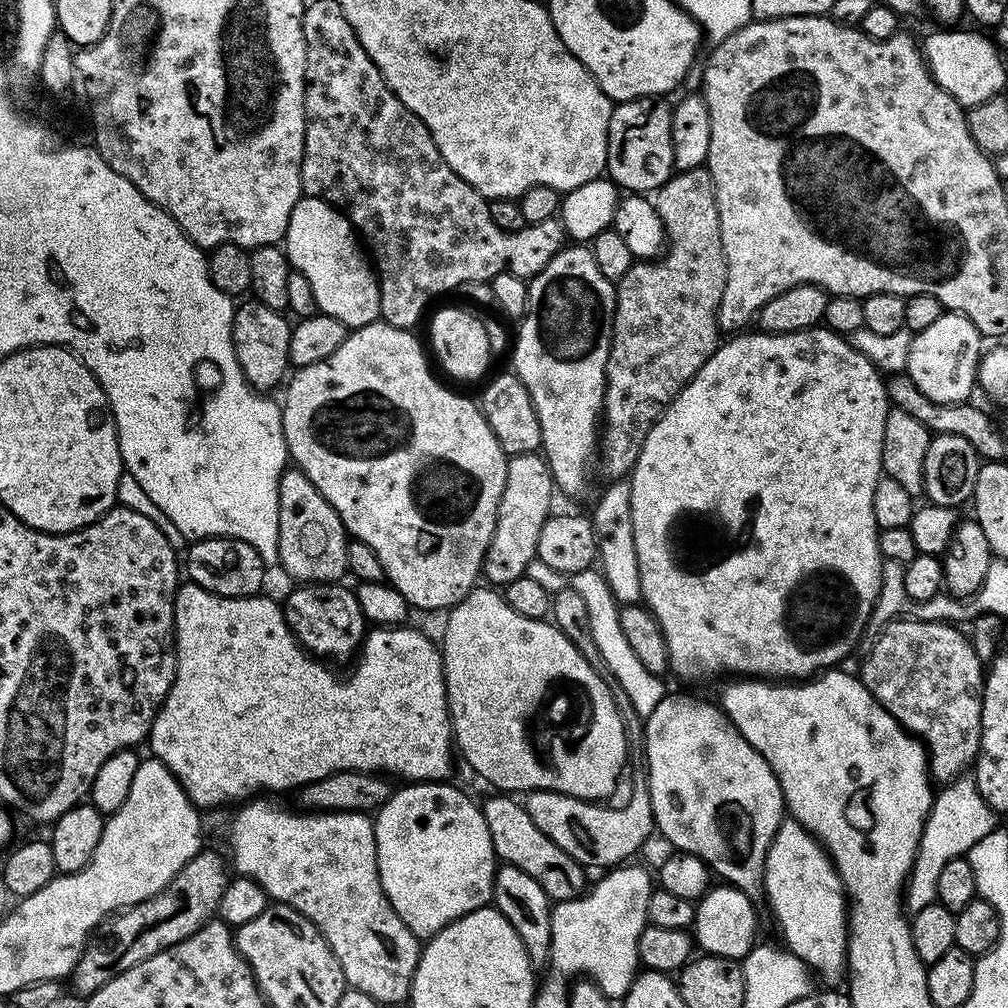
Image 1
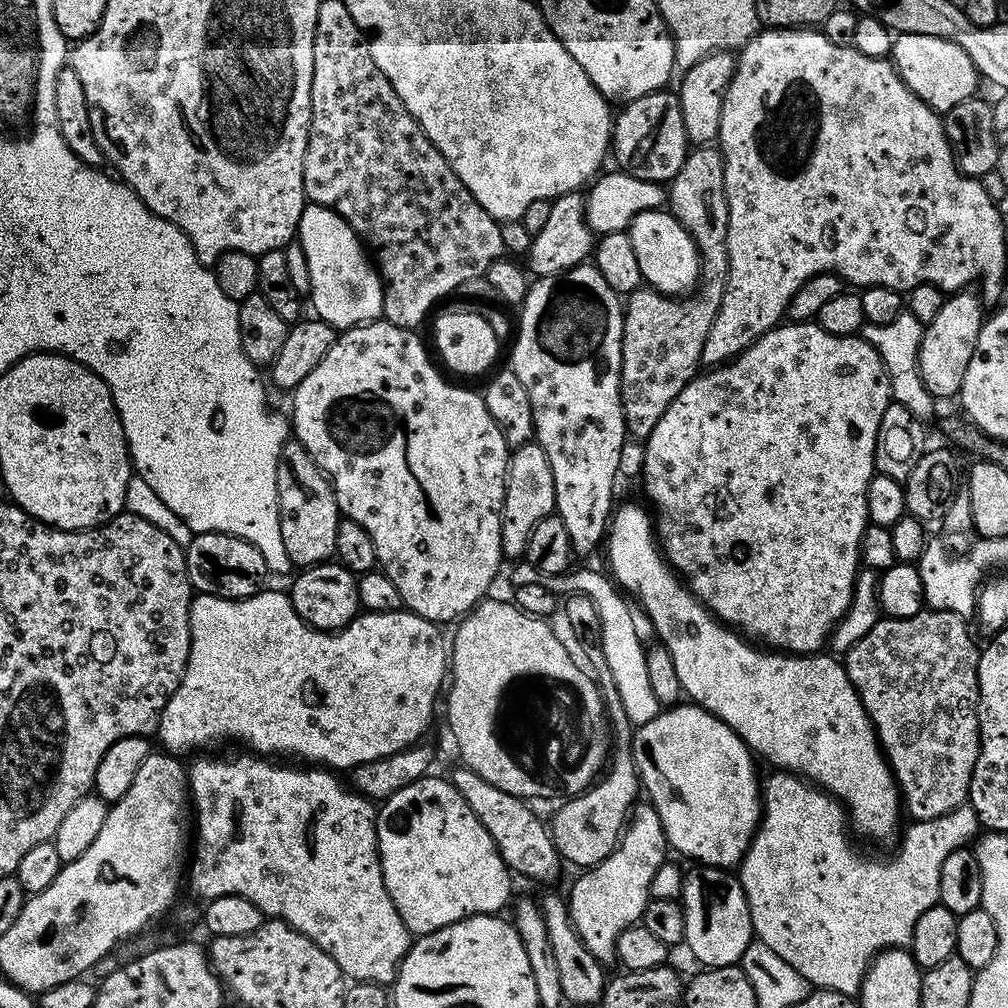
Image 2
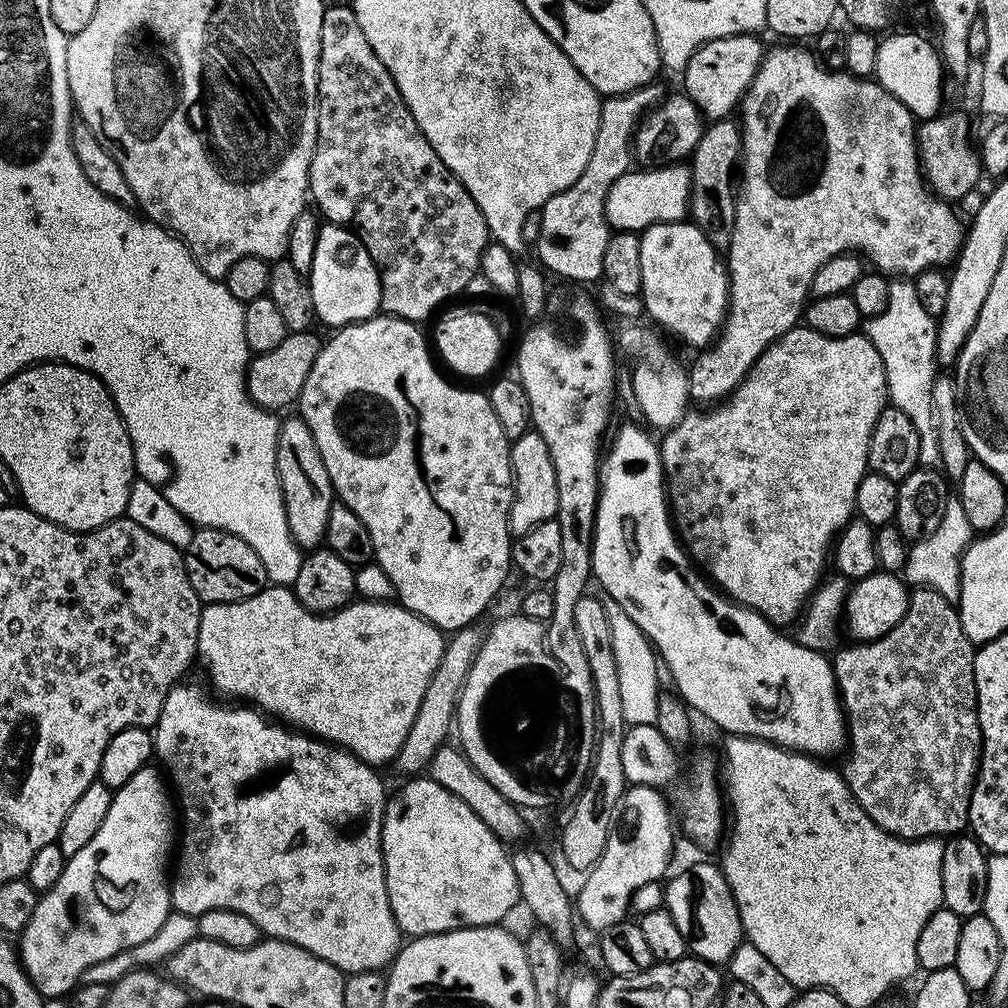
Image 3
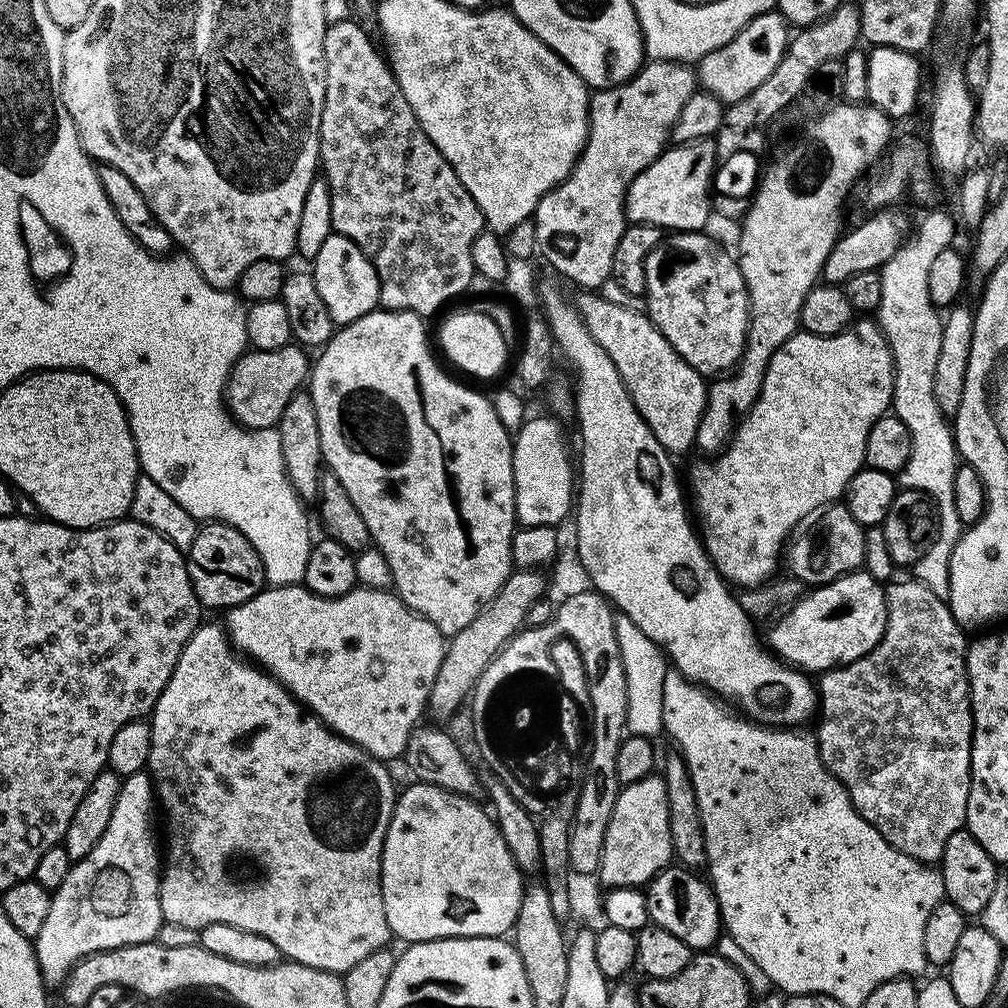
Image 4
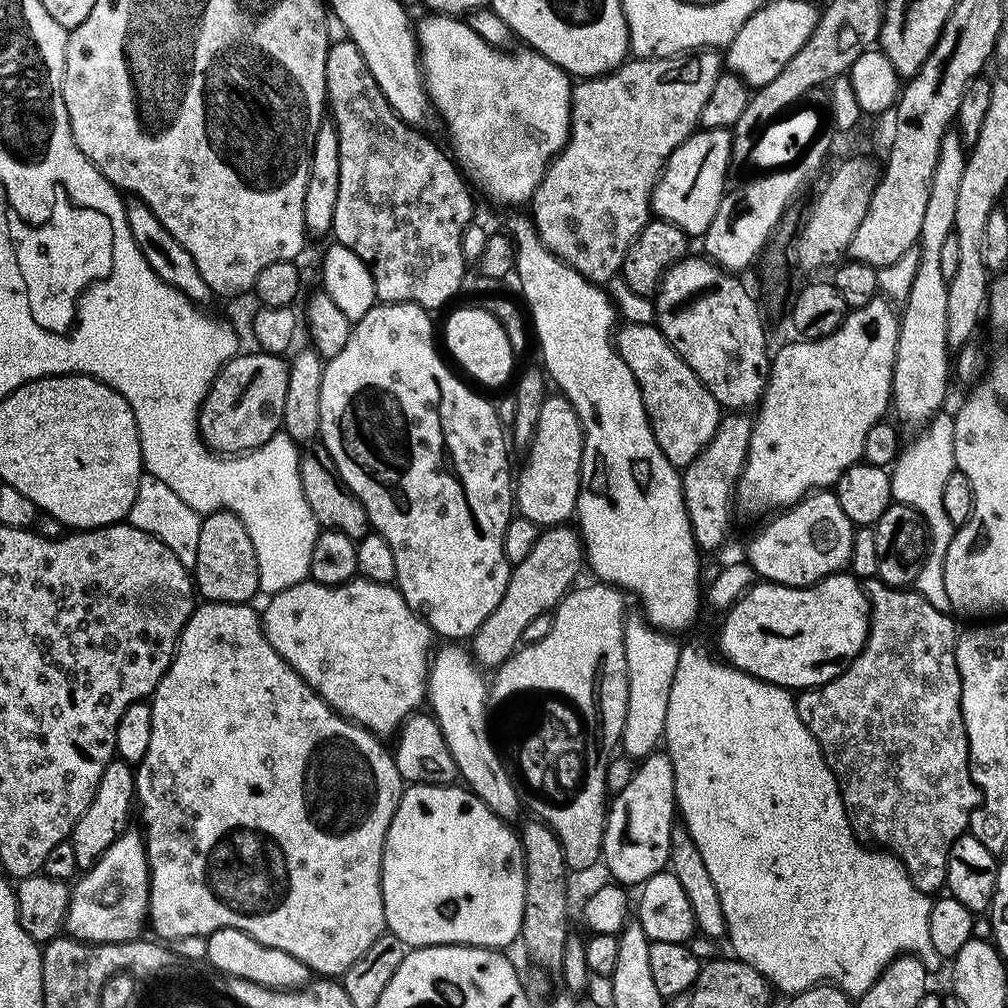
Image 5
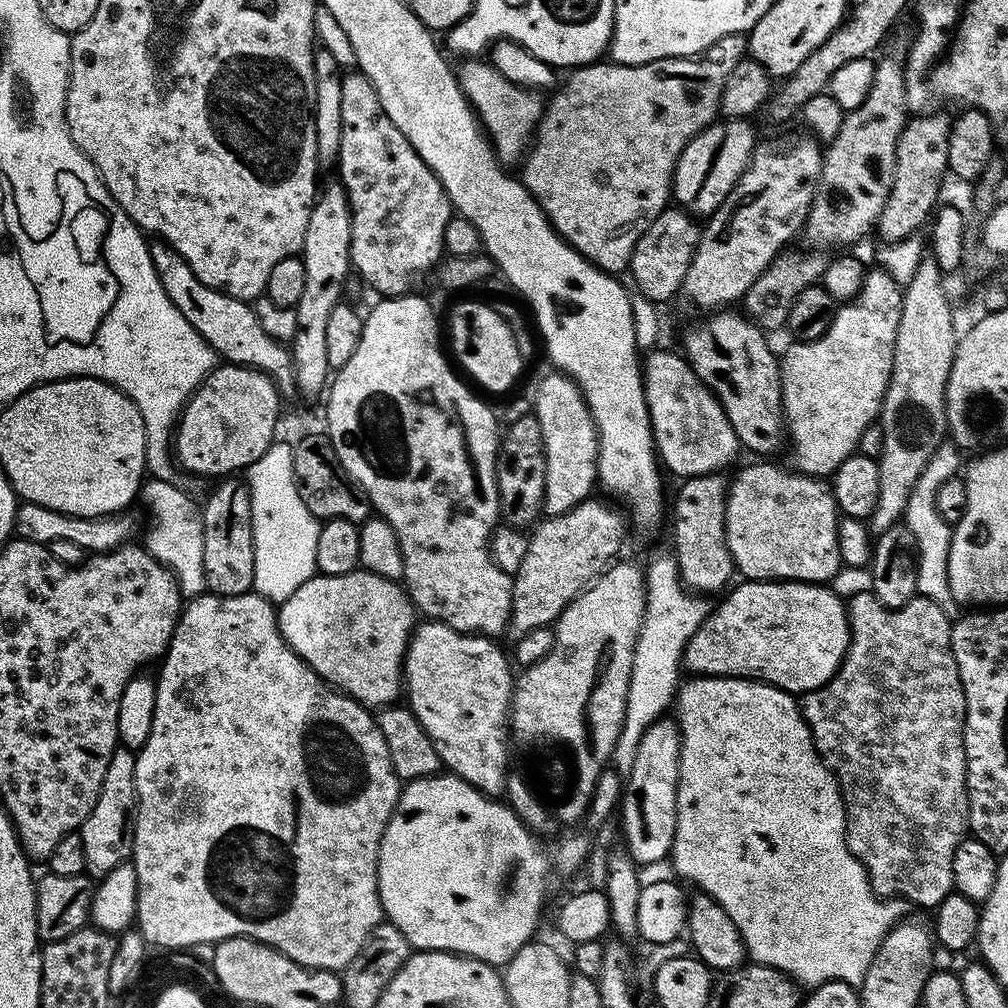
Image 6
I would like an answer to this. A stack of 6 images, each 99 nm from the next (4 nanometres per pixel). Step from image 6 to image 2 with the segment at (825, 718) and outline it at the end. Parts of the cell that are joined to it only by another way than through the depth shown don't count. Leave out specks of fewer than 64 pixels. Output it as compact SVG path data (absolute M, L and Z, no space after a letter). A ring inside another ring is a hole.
M922 610L910 618L881 618L873 628L865 634L857 644L852 645L843 653L842 663L870 722L874 726L876 736L880 739L880 747L888 758L888 767L896 778L902 797L902 808L905 813L912 815L913 821L933 820L948 816L950 810L960 808L965 804L970 790L970 778L974 774L974 762L978 762L980 753L980 723L978 722L978 706L980 705L980 687L978 686L978 662L981 649L976 648L972 636L968 633L965 617L953 612L942 610Z

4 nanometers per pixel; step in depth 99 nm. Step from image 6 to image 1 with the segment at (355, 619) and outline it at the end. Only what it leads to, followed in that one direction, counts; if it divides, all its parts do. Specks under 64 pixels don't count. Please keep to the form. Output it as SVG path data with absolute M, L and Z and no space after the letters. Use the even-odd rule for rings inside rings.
M191 582L181 583L176 589L176 597L174 598L174 622L176 623L176 677L170 686L170 690L166 694L164 703L156 712L156 717L152 723L152 730L148 734L146 741L147 747L152 747L151 755L155 759L161 760L165 766L174 774L174 778L184 787L184 793L192 799L192 803L197 809L216 808L219 804L224 804L227 800L236 800L235 802L244 802L253 794L272 794L268 792L284 792L287 788L293 790L299 789L301 786L308 784L312 780L324 780L330 774L341 772L342 770L358 770L359 772L374 772L377 774L387 774L389 777L397 778L401 776L404 782L444 782L449 779L448 771L452 768L452 754L454 756L454 741L451 714L448 713L447 688L444 685L443 662L441 660L441 649L438 647L437 641L431 640L428 636L423 636L416 628L408 628L409 626L376 626L365 635L363 645L358 653L358 659L355 661L356 669L349 674L345 680L339 680L334 673L331 672L329 665L323 659L313 658L309 653L305 652L304 647L296 641L296 635L288 629L288 623L284 617L283 607L279 603L275 604L270 597L265 594L257 594L255 596L219 596L213 592L202 590L202 586Z

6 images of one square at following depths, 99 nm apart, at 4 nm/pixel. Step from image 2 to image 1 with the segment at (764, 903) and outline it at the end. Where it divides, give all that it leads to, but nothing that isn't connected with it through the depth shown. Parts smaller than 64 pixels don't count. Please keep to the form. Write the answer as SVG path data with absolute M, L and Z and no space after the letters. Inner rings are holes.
M961 774L941 788L944 789L935 793L927 825L922 830L922 838L916 848L916 861L906 881L906 908L909 913L934 903L942 866L946 866L950 858L967 857L970 846L986 838L986 834L990 834L998 824L997 813L984 801L982 794L978 794L978 786L971 775ZM785 818L776 836L772 839L770 850L764 863L764 899L767 907L772 907L772 916L784 935L783 947L792 952L802 962L808 964L817 977L836 980L845 975L848 958L848 910L844 884L832 860L824 851L823 844L815 840L801 824Z

